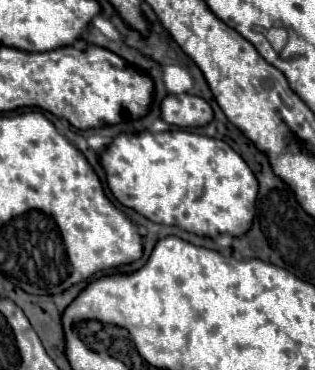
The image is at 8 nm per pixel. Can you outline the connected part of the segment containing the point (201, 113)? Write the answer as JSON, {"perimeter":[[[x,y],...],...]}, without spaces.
{"perimeter":[[[167,95],[161,101],[161,119],[177,127],[199,127],[213,119],[209,103],[195,95]]]}

